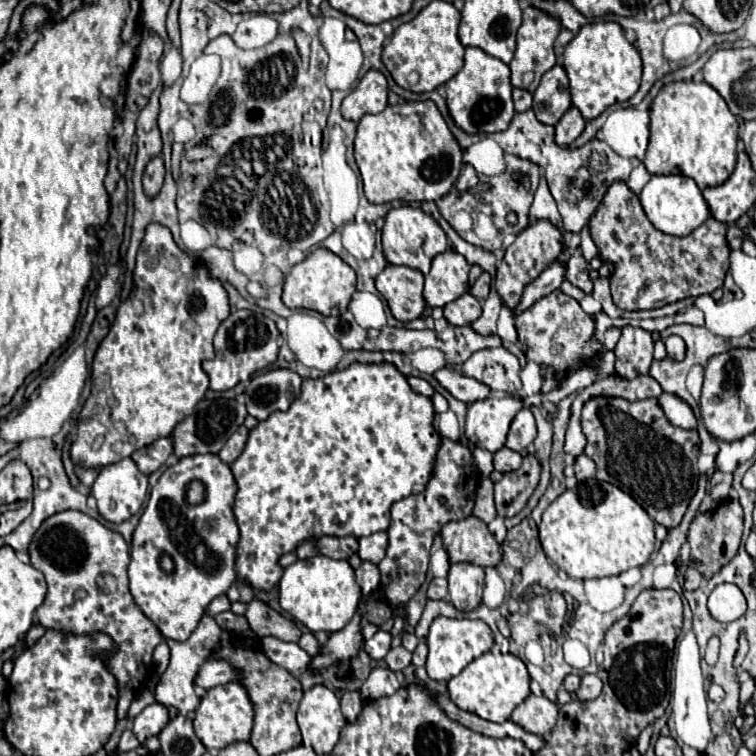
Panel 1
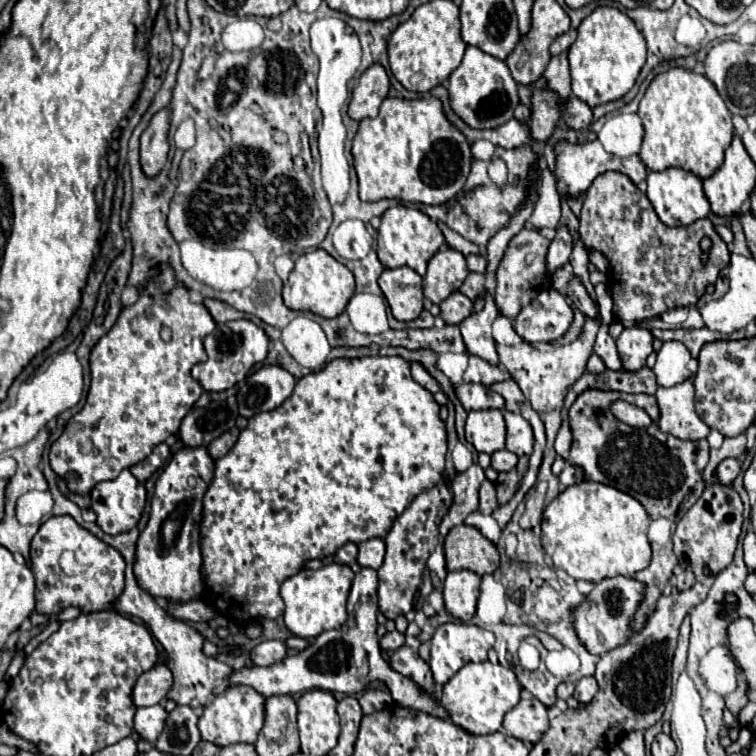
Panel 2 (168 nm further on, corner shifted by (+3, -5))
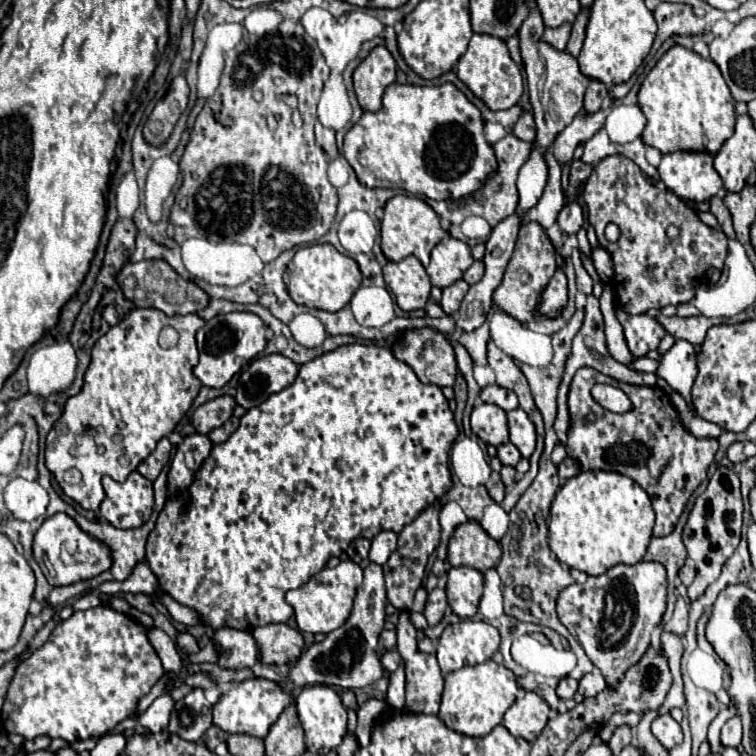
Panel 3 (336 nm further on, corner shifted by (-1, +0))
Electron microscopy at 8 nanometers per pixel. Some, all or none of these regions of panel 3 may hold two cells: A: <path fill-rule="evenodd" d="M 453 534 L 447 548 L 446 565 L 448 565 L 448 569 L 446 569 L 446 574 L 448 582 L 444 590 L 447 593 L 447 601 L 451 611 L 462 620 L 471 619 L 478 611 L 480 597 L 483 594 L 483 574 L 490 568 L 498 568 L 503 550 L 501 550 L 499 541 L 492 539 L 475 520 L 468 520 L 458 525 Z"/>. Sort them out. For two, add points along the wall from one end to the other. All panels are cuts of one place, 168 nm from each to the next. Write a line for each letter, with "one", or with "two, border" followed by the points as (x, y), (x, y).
A: two, border (448, 567), (451, 565), (467, 565), (483, 573)

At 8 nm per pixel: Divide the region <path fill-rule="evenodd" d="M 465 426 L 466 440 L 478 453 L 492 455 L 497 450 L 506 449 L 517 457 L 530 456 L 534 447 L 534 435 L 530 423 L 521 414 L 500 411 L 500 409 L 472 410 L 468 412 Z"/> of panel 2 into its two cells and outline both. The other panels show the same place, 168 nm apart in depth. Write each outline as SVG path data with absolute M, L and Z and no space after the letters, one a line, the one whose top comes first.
M500 409L472 410L465 426L466 440L478 453L492 455L505 449L506 423Z
M503 411L506 423L505 449L520 456L530 456L534 447L534 435L530 423L521 414Z

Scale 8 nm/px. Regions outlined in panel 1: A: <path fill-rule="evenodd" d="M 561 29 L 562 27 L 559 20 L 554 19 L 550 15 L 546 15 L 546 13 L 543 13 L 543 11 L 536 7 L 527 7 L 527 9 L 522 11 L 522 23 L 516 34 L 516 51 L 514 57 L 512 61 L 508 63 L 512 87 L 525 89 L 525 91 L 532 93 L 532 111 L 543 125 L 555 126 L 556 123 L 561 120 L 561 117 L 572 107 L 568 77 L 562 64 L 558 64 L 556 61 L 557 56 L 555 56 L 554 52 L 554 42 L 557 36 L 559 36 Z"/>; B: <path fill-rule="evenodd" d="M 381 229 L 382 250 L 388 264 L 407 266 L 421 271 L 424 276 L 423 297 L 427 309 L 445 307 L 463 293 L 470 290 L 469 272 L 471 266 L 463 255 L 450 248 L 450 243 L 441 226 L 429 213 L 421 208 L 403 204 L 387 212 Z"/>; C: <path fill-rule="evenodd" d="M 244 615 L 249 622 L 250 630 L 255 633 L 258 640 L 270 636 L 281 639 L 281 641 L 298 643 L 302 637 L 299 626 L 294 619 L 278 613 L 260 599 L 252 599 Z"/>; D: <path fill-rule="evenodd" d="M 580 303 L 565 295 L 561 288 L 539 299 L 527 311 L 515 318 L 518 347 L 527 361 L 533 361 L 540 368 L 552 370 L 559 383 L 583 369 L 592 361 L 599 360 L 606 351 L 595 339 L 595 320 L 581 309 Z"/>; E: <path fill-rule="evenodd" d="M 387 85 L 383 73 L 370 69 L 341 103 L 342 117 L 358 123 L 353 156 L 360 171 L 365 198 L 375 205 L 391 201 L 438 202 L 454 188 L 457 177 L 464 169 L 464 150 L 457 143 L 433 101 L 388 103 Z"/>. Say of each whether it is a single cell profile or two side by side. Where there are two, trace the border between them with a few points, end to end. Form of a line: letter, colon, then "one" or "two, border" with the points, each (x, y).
A: two, border (557, 64), (540, 78), (539, 84), (532, 94)
B: two, border (450, 248), (437, 254), (432, 259), (426, 276)
C: one
D: one
E: two, border (389, 103), (379, 112), (365, 114), (357, 122)

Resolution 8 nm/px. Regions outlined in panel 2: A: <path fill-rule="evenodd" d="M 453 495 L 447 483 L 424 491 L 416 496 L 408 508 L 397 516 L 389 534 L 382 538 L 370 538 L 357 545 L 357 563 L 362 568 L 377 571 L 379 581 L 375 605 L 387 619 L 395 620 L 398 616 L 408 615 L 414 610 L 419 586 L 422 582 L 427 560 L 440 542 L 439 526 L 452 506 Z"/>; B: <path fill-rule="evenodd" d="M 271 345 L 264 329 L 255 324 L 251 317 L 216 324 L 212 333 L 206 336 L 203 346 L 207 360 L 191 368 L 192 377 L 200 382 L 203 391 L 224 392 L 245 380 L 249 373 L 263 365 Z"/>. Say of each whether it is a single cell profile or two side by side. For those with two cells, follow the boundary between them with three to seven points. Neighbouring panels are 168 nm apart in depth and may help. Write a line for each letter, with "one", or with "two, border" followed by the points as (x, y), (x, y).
A: two, border (385, 539), (384, 556), (377, 571)
B: one

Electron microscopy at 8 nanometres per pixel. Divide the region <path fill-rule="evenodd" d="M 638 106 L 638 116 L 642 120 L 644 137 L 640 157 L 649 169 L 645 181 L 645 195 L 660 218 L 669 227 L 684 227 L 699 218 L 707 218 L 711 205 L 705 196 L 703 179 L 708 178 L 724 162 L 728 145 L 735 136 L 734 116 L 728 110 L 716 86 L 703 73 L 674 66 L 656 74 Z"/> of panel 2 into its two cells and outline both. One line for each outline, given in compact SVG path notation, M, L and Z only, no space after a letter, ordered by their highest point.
M674 66L656 74L639 105L637 113L644 128L640 157L649 171L676 167L706 179L720 168L736 134L734 116L703 73Z
M676 167L666 168L662 171L649 171L645 181L647 182L645 195L648 197L649 203L652 203L661 223L666 226L688 226L694 220L707 218L711 212L711 205L703 189L703 179L696 176L694 172Z

